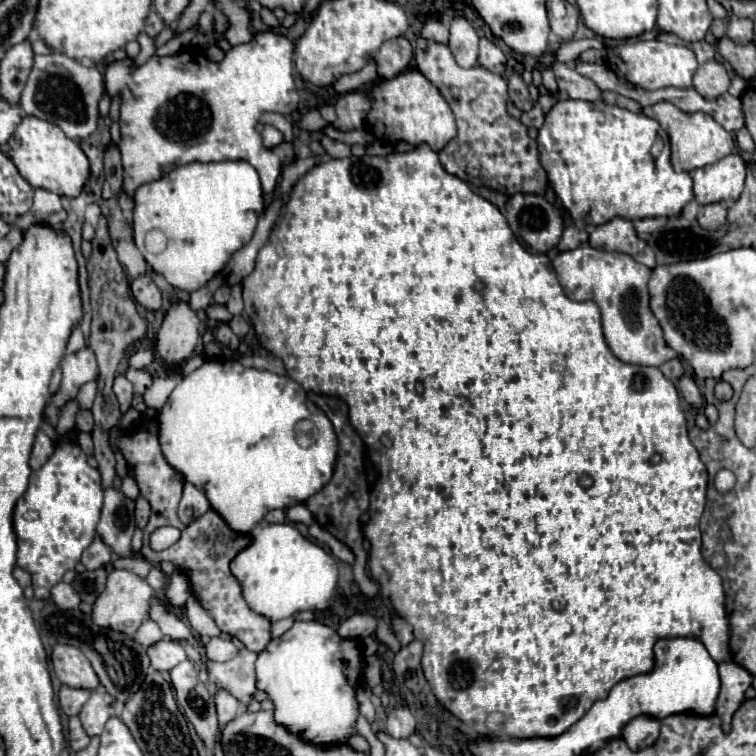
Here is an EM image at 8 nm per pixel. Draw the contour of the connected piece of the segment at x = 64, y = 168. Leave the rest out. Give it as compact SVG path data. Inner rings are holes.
M35 116L21 118L7 146L7 154L17 166L19 174L35 188L45 188L61 196L77 196L89 176L89 160L79 148L79 144L67 138L55 124L39 120Z

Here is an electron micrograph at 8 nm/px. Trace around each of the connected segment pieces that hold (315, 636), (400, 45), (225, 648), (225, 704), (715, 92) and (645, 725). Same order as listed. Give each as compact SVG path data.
M295 622L283 636L273 638L269 648L257 658L257 688L265 690L275 704L277 722L293 728L293 732L305 732L309 740L345 740L355 732L355 718L359 714L355 688L361 678L361 644L357 640L345 640L335 630L321 622Z
M399 36L399 38L387 40L375 56L377 72L379 72L381 78L391 80L409 66L411 58L413 58L413 48L411 48L407 38Z
M211 638L211 642L205 646L209 660L217 660L217 662L227 662L233 656L237 656L237 648L233 646L231 640L223 640L223 638Z
M219 690L215 694L215 704L217 704L217 714L219 714L219 724L231 722L237 716L237 712L241 710L239 702L233 700L233 696L229 696L229 692L225 692L225 690Z
M711 60L711 62L705 62L697 68L695 76L693 76L693 88L707 100L711 98L717 98L721 94L727 92L731 84L731 78L725 70L723 64L719 64L717 60Z
M637 716L623 728L621 736L633 752L649 748L659 736L659 722L649 716Z

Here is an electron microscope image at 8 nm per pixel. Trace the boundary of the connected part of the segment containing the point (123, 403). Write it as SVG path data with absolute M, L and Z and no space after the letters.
M117 376L113 392L115 392L117 400L119 400L121 412L127 412L131 408L131 402L133 402L133 384L125 376Z

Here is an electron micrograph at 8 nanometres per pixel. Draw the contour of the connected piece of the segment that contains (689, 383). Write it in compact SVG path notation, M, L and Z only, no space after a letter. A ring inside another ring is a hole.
M681 376L681 378L679 378L679 384L677 384L677 390L681 392L681 396L683 396L693 408L701 408L703 400L701 400L699 388L697 388L697 384L695 384L693 378L689 378L689 376Z

